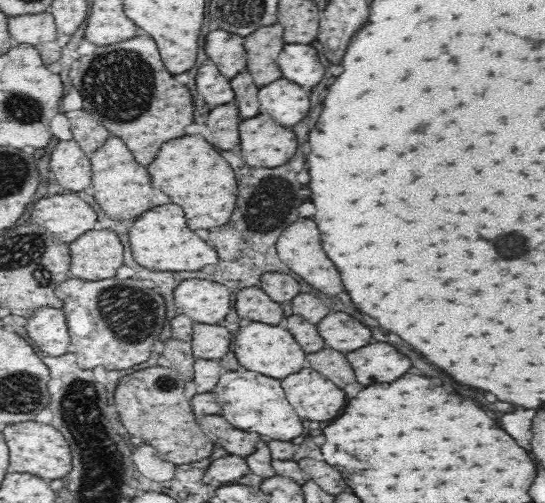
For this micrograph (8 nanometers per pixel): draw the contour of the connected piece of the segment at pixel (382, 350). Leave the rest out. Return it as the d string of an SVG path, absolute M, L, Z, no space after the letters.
M384 342L368 344L360 350L346 354L346 358L356 372L356 380L364 386L376 382L394 382L412 366L408 356L400 354L394 346Z

